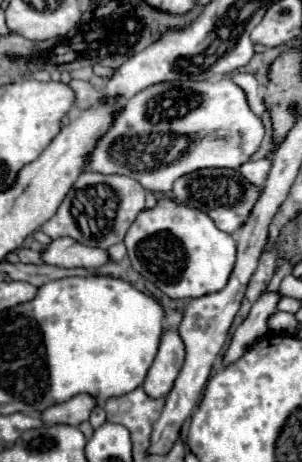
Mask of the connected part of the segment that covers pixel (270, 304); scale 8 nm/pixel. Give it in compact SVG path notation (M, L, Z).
M264 292L258 298L258 302L252 306L246 320L232 334L232 342L230 342L224 358L222 358L222 366L228 366L234 360L238 360L252 344L258 342L258 338L262 338L268 332L266 320L270 314L276 312L278 300L280 300L280 296L276 292Z

